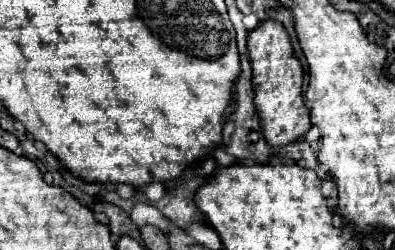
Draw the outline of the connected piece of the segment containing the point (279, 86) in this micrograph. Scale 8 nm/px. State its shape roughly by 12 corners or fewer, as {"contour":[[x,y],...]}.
{"contour":[[276,20],[248,36],[258,116],[270,146],[310,130],[304,72]]}

